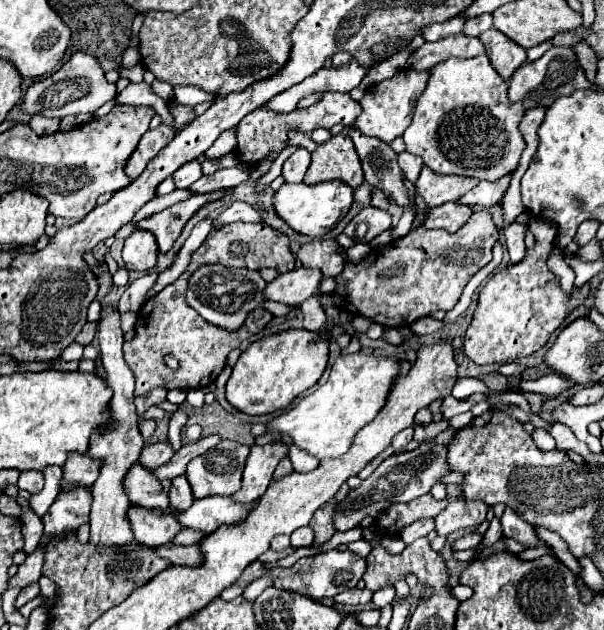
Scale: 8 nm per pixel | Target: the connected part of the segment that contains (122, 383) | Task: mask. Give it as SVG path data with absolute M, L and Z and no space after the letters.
M103 305L101 307L101 319L99 319L99 347L101 347L101 361L107 371L107 385L113 389L111 399L111 417L113 425L111 431L95 433L91 437L89 455L95 459L103 459L103 469L97 479L97 483L91 487L93 503L91 503L91 545L123 545L133 541L133 533L127 519L127 509L131 505L125 489L123 489L123 477L127 475L127 469L137 463L139 453L143 449L143 435L139 433L137 425L137 413L133 405L133 387L135 379L131 369L127 367L123 359L123 331L121 331L121 315L115 307Z

